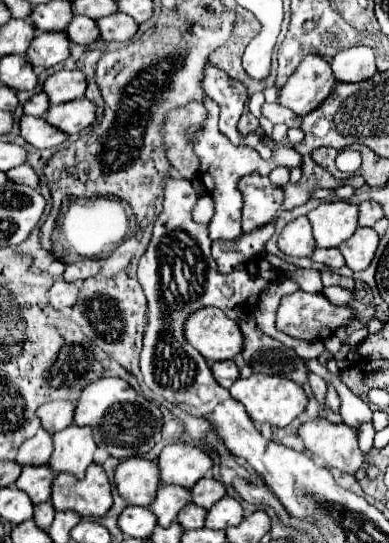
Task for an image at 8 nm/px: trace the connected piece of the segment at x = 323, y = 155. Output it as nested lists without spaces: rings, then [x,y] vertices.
[[[324,146],[312,152],[312,160],[314,160],[314,162],[318,162],[320,166],[324,166],[332,176],[340,178],[342,174],[340,174],[340,170],[338,170],[336,164],[334,164],[336,156],[338,156],[338,150],[334,150],[334,148],[324,148]]]

